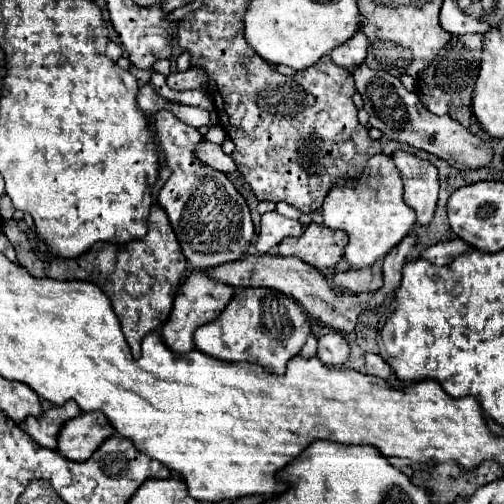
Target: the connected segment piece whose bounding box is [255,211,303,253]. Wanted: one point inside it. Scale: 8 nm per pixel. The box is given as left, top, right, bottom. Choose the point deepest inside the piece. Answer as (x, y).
(274, 227)

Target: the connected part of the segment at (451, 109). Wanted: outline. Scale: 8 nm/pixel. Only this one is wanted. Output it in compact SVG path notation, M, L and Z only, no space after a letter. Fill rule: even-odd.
M483 35L451 37L451 41L437 53L433 63L417 77L417 95L429 107L429 111L433 111L435 115L447 113L465 127L471 125L473 121L471 95L475 79L479 75L481 55L483 55Z

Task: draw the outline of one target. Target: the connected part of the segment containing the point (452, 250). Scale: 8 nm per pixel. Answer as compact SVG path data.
M451 239L451 241L441 241L441 243L437 243L437 245L427 247L427 249L421 253L421 257L433 261L435 265L447 265L447 263L453 261L453 257L457 257L457 255L461 255L461 253L467 253L467 251L471 251L471 249L473 249L473 247L469 247L463 239Z

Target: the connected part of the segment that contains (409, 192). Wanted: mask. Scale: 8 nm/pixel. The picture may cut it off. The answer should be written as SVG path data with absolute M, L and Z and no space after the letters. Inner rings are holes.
M403 151L393 153L393 161L403 179L405 203L415 209L419 225L429 225L435 215L439 195L437 167Z

